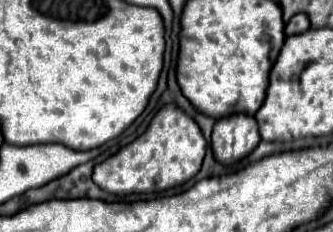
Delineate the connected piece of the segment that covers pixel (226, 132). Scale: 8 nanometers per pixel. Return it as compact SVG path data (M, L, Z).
M235 114L235 118L217 120L211 136L213 156L219 164L231 166L249 156L259 144L257 122L253 116Z

